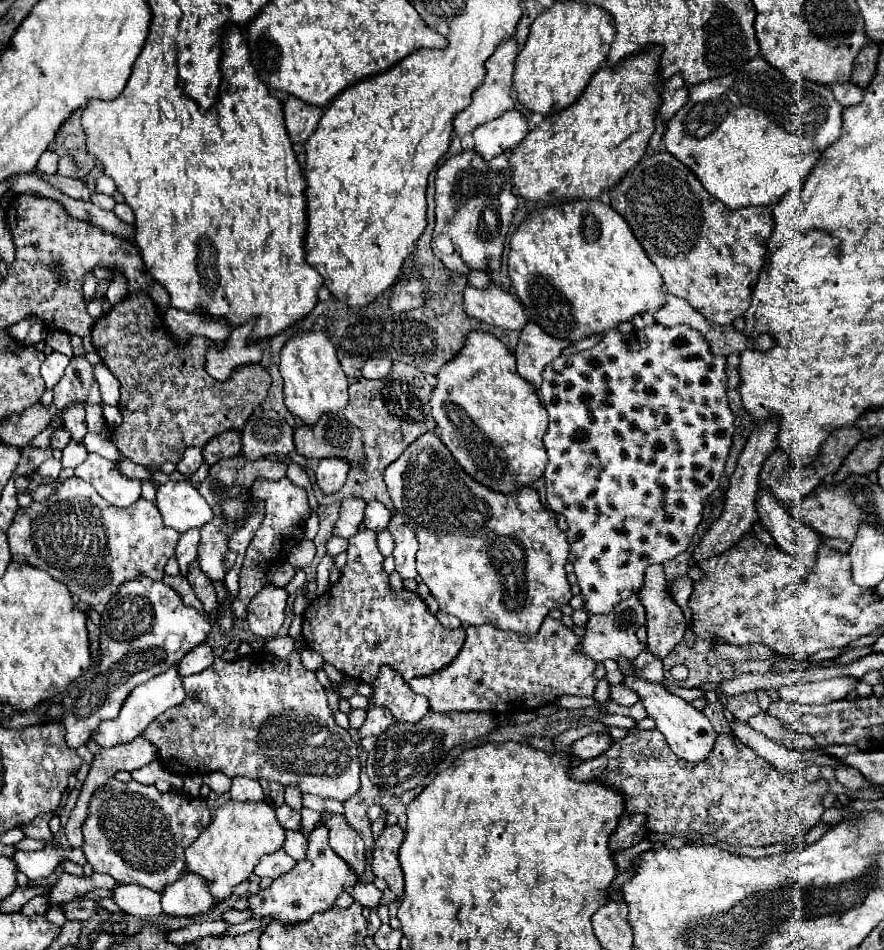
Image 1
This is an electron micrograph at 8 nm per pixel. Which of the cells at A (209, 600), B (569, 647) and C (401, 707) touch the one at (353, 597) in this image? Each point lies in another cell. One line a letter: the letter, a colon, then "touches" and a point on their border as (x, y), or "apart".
A: apart
B: touches (446, 664)
C: touches (394, 669)

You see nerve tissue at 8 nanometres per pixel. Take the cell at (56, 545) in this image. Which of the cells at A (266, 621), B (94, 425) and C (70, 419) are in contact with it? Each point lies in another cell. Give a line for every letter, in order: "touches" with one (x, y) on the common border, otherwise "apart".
A: apart
B: apart
C: apart

